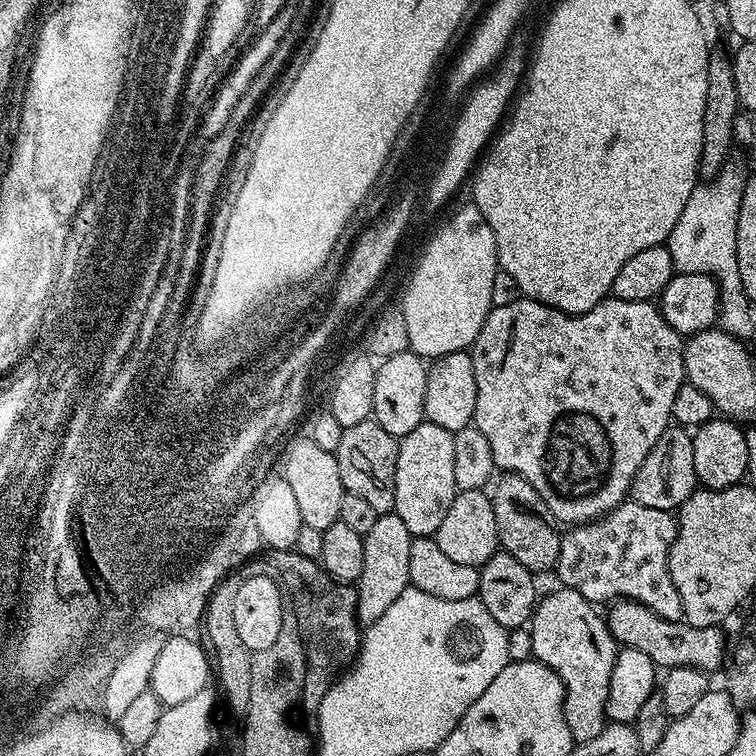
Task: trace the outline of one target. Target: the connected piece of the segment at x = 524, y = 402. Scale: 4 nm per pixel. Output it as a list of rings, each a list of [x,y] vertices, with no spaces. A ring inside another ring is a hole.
[[[606,298],[598,306],[577,316],[571,316],[537,300],[515,299],[508,300],[505,304],[497,303],[493,307],[470,349],[474,366],[474,382],[476,383],[476,401],[472,415],[474,427],[482,430],[486,442],[490,442],[490,454],[494,454],[497,469],[503,470],[505,473],[516,473],[530,483],[561,525],[575,526],[586,524],[590,520],[598,520],[629,499],[632,479],[638,466],[642,466],[646,454],[650,454],[650,450],[656,445],[658,438],[662,438],[662,434],[670,427],[674,398],[678,398],[678,390],[686,383],[684,375],[685,341],[679,332],[673,330],[670,322],[666,322],[659,307],[651,300],[626,302]]]

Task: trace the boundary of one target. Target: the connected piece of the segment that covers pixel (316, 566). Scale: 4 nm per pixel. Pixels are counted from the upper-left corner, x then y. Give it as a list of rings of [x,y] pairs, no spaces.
[[[273,548],[264,558],[275,572],[272,579],[284,599],[284,616],[292,616],[298,625],[298,639],[306,665],[298,712],[303,727],[312,730],[317,727],[316,711],[320,709],[326,690],[341,674],[351,669],[360,655],[362,628],[356,619],[356,590],[351,583],[336,580],[317,561],[295,550]]]

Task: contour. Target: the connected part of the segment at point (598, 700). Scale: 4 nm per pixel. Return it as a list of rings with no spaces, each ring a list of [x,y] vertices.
[[[556,586],[549,596],[539,597],[530,621],[532,655],[538,662],[550,666],[550,670],[554,670],[562,682],[566,726],[570,726],[570,734],[576,744],[590,742],[590,738],[598,738],[605,724],[609,723],[606,714],[606,698],[610,694],[610,674],[614,670],[618,645],[616,639],[610,634],[607,619],[596,612],[599,612],[597,605],[591,600],[582,598],[578,590]]]

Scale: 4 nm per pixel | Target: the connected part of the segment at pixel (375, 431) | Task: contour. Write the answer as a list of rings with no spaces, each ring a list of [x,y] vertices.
[[[369,418],[358,422],[358,426],[344,429],[342,442],[336,447],[336,461],[338,474],[342,474],[342,486],[345,492],[358,494],[377,514],[383,514],[394,509],[394,474],[398,470],[398,450],[400,449],[397,437],[392,436],[382,426],[378,426],[375,419]]]

